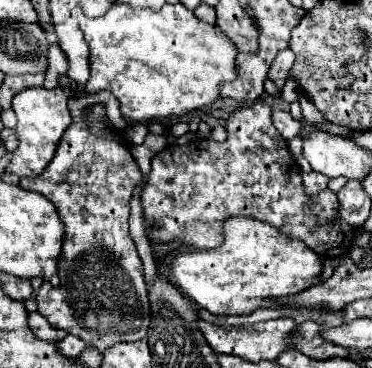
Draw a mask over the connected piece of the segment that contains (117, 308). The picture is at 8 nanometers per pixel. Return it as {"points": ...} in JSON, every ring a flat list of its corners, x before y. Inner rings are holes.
{"points":[[83,111,81,117,79,117,77,121,73,121,73,123,67,127,67,131,63,133,63,139,61,139,61,143,59,143,59,147,57,147,57,151,55,151,55,157,51,159,51,163,47,165,47,169,45,169,41,175,37,175,37,177,25,177,25,179,21,179,21,183,19,183,19,185,21,185,23,189,27,189,27,191,37,191,37,193,45,195,45,197,57,207,57,213,59,213,59,219,61,219,63,225,65,225,65,231,73,231,73,255,75,255,75,259,73,259,73,261,63,259,63,269,71,269,69,273,63,273,63,275,71,275,71,281,61,279,61,285,59,285,57,289,53,289,51,285,45,283,43,289,37,293,37,311,39,311,55,329,63,329,63,331,67,331,67,333,73,333,73,335,81,337,83,341,91,343,93,347,99,347,99,351,105,351,107,347,111,347,113,343,119,343,119,341,139,341,139,339,143,339,143,337,147,335,147,329,149,329,149,299,147,299,147,287,145,287,145,281,143,281,143,263,141,263,141,259,139,259,139,255,137,255,135,243,133,243,131,237,129,237,129,223,127,223,127,219,129,219,129,201,131,201,133,189,135,189,141,181,143,181,143,173,141,173,141,169,137,167,137,163,135,163,135,159,133,159,129,147,123,143,123,139,119,137,119,133,109,125,109,127,105,127,101,133,95,135,95,133,91,131,91,127,89,127,87,111]]}

